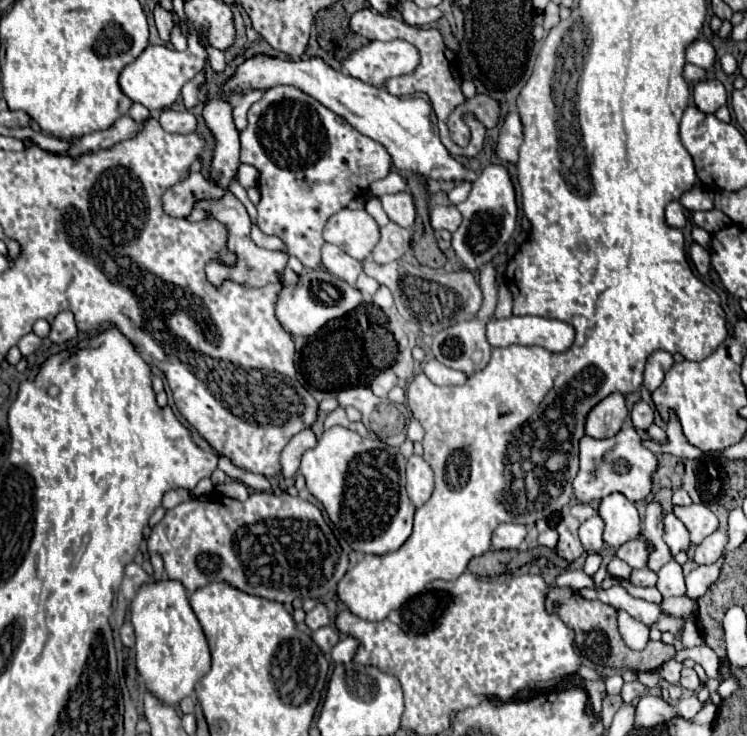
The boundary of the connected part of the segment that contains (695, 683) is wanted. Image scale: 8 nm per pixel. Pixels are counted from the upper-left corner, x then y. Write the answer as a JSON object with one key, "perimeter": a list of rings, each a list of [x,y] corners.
{"perimeter":[[[681,669],[681,681],[679,683],[683,685],[683,689],[693,691],[693,693],[699,689],[699,677],[693,669]]]}

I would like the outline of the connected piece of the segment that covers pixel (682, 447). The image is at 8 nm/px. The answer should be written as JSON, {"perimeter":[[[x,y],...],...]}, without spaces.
{"perimeter":[[[671,415],[669,425],[667,425],[667,443],[665,445],[655,443],[650,439],[643,440],[642,444],[655,454],[671,453],[671,455],[681,457],[681,459],[701,459],[703,457],[703,451],[685,439],[681,425],[677,423],[677,419],[673,415]]]}

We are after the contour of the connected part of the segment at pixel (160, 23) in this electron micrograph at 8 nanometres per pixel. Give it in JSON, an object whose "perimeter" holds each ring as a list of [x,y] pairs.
{"perimeter":[[[159,5],[155,7],[155,25],[157,25],[157,29],[159,29],[161,39],[169,41],[169,29],[173,27],[173,23],[175,23],[175,21],[181,25],[183,33],[187,33],[187,25],[185,25],[185,23],[181,23],[181,21],[175,17],[175,13],[169,13],[169,11],[161,9]]]}

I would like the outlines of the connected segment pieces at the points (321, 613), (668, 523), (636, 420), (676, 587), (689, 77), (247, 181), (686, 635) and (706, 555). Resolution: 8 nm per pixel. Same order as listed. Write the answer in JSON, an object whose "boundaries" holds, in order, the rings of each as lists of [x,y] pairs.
{"boundaries":[[[[319,603],[315,609],[311,609],[311,611],[307,613],[307,617],[305,617],[305,623],[307,623],[307,627],[309,627],[311,631],[315,631],[315,629],[319,629],[319,627],[329,625],[329,615],[327,615],[325,605],[321,605],[321,603]]],[[[667,513],[663,517],[663,525],[665,525],[665,533],[663,539],[665,543],[671,547],[673,555],[679,551],[687,551],[689,549],[689,537],[687,537],[687,529],[685,525],[675,517],[675,513]]],[[[645,401],[635,403],[635,407],[633,407],[633,411],[631,411],[631,421],[633,421],[633,425],[635,425],[637,429],[645,431],[645,429],[653,423],[653,411],[651,411],[651,407],[649,407]]],[[[669,561],[663,569],[657,573],[657,589],[663,597],[681,597],[685,595],[685,581],[683,581],[683,571],[681,565],[675,561]]],[[[687,63],[683,69],[683,77],[685,77],[685,81],[701,81],[701,79],[705,79],[705,69]]],[[[241,165],[239,171],[237,171],[237,181],[249,189],[253,185],[257,185],[257,179],[259,179],[259,171],[253,167],[253,165]]],[[[693,615],[683,617],[683,629],[681,629],[679,639],[681,639],[681,643],[685,647],[699,647],[699,645],[703,645],[703,635],[701,635],[701,629],[699,629],[699,625],[697,625]]],[[[717,529],[695,549],[695,563],[697,565],[715,563],[725,553],[725,545],[727,545],[727,533]]]]}

